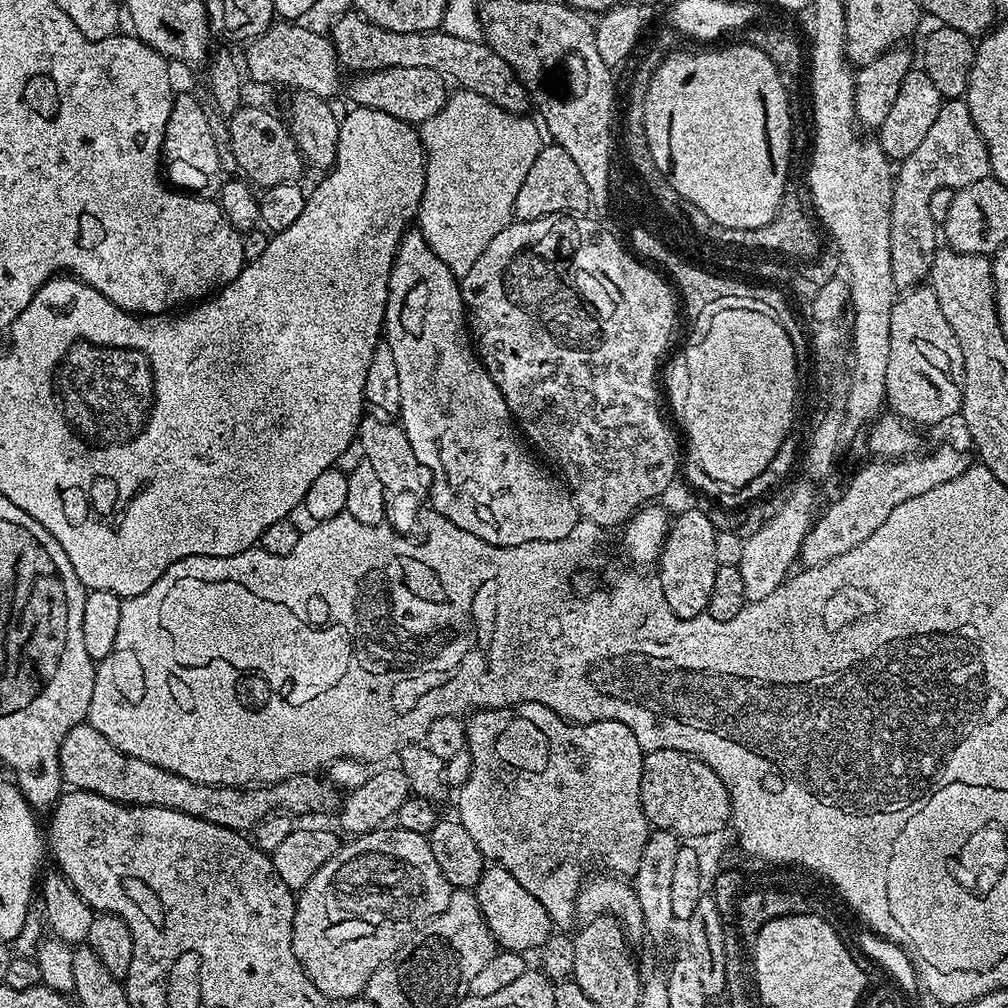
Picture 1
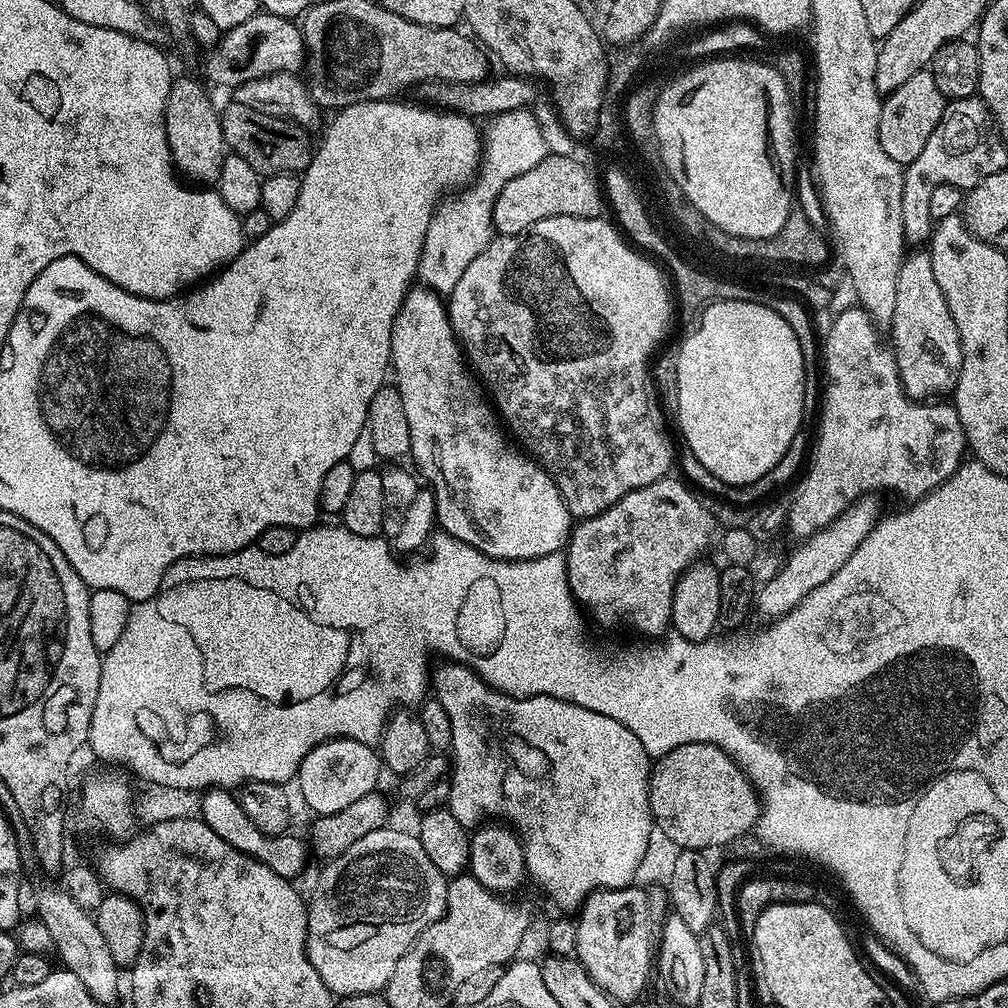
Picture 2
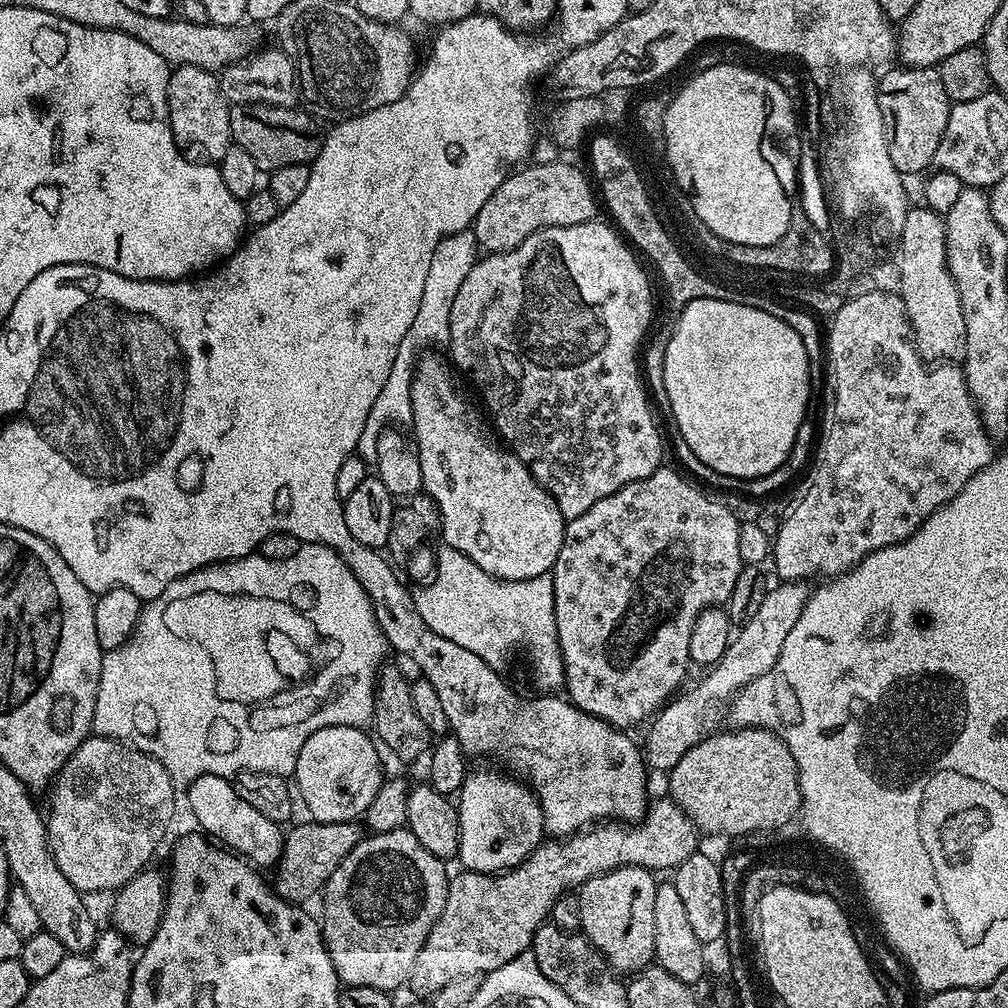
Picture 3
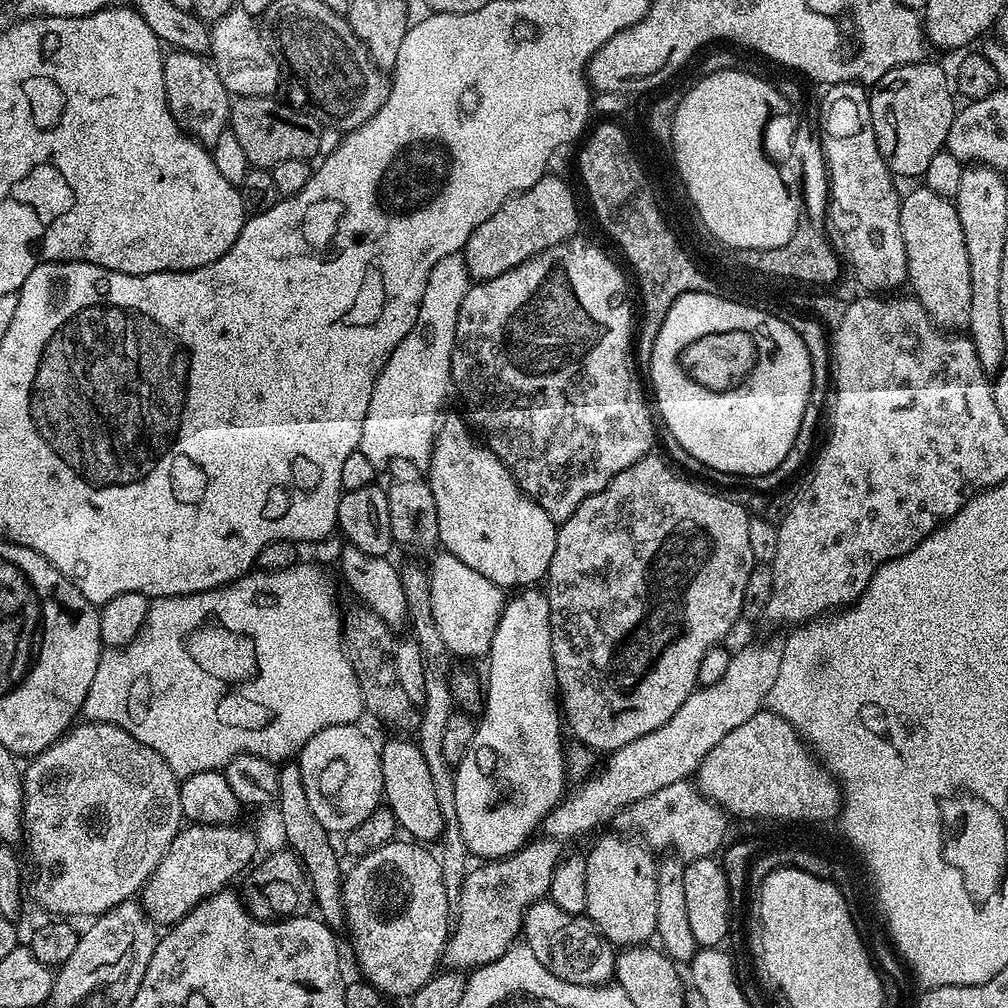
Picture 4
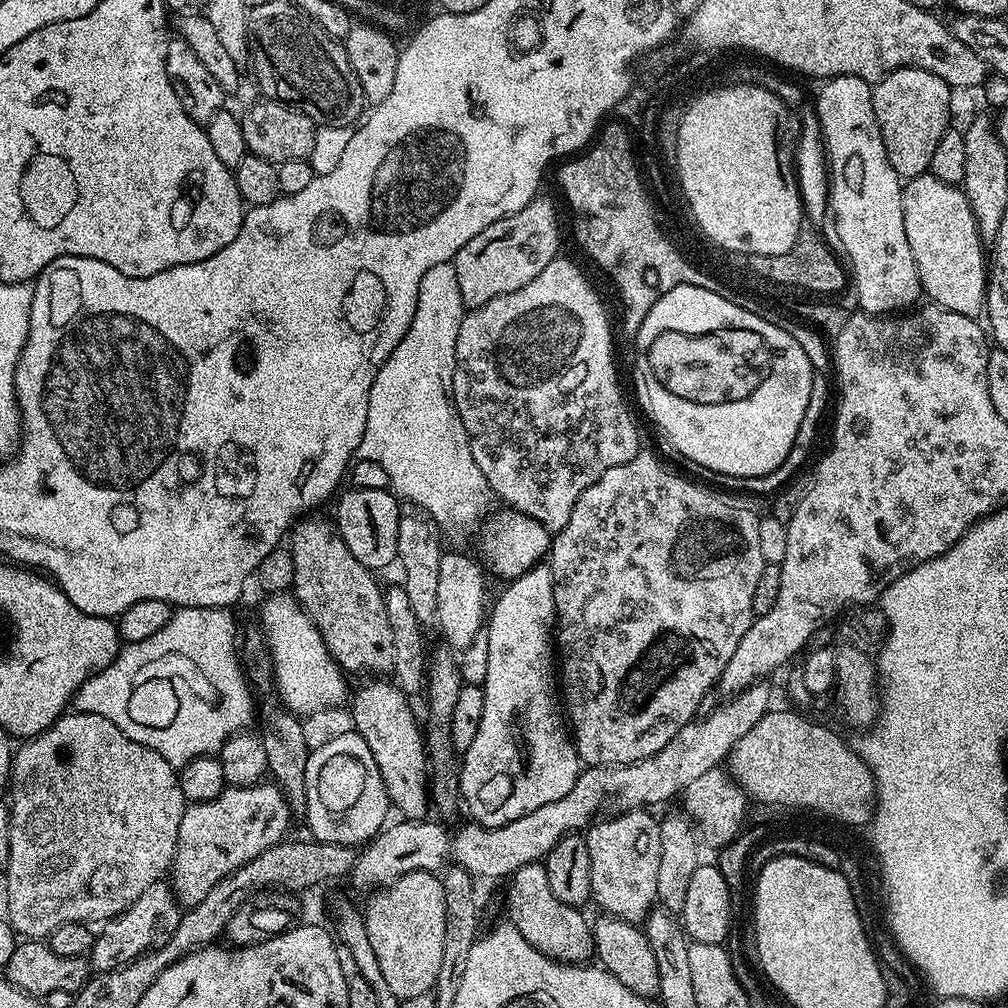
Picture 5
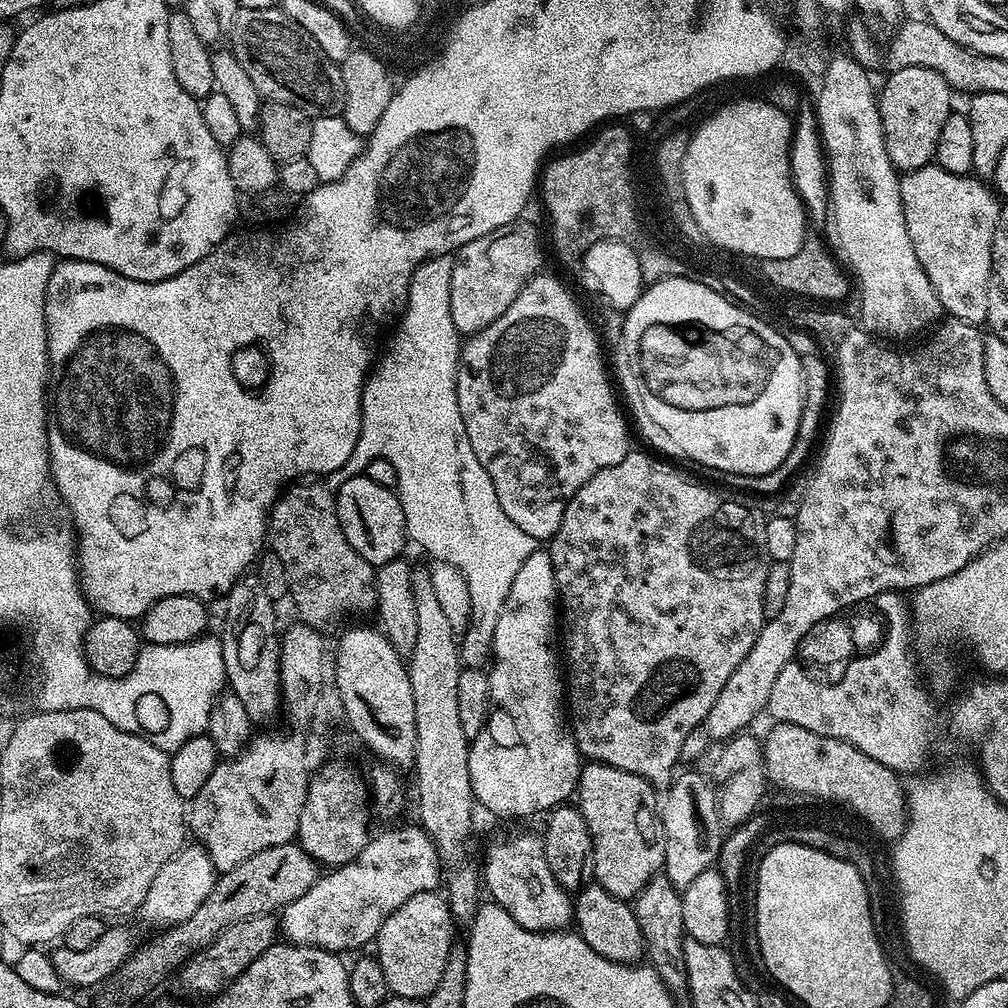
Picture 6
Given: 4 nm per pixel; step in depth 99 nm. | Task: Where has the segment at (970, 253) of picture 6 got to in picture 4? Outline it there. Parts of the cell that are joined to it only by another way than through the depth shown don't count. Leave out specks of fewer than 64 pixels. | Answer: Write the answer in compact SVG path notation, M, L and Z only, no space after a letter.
M917 186L909 196L905 195L900 201L900 233L906 250L906 266L908 267L907 283L912 284L911 295L919 300L920 305L928 311L932 323L944 330L964 330L970 322L970 258L966 258L966 238L962 230L962 222L958 222L958 210L955 203L949 197L934 194L934 190Z

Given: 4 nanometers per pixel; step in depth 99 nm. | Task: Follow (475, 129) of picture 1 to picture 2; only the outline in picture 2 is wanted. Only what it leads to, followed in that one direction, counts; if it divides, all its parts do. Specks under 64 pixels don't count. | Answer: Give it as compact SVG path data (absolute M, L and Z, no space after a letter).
M528 108L498 114L491 117L487 124L488 129L485 127L482 132L484 145L479 172L467 190L459 191L458 196L453 195L441 203L430 218L430 230L426 230L418 280L423 287L431 288L437 294L451 294L466 266L470 266L470 262L474 262L474 258L478 258L478 254L482 254L494 238L492 215L494 202L498 194L502 194L502 186L506 186L510 178L526 174L526 170L538 166L538 162L550 154L542 138L542 130Z

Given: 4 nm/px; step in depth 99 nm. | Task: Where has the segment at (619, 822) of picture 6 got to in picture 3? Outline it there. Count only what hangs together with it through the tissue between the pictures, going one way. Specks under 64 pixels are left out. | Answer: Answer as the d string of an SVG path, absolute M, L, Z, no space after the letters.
M626 864L592 876L578 889L583 935L617 973L635 974L654 960L654 894L657 877L649 869Z

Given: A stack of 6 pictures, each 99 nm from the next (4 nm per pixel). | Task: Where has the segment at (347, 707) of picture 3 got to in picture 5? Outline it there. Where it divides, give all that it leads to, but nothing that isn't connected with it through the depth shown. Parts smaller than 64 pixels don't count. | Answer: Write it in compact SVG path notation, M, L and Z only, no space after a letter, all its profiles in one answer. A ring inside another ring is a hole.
M272 594L267 599L260 608L260 620L268 635L266 647L272 657L272 675L275 687L280 687L279 699L283 707L301 718L307 718L311 712L336 708L343 700L345 703L350 688L344 685L341 669L326 650L322 634L305 614L304 607L291 594ZM182 608L177 609L171 619L168 620L157 634L152 634L150 638L143 639L142 642L127 644L121 647L119 655L116 656L114 662L102 671L93 675L82 687L76 691L74 697L74 708L77 712L93 712L104 718L110 719L128 738L134 738L138 742L142 742L142 746L150 746L150 750L154 750L158 754L162 754L162 758L166 758L166 762L170 762L173 768L179 770L185 764L190 763L194 758L199 756L207 756L209 754L219 753L220 748L229 737L243 731L249 724L251 718L256 714L256 705L252 702L251 685L247 679L247 675L240 657L236 654L236 624L232 618L233 613L227 609L218 608Z

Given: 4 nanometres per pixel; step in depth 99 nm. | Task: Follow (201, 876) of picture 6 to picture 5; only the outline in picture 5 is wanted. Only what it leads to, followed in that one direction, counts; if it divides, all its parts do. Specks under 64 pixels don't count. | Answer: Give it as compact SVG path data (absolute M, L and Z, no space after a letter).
M161 882L146 886L142 894L124 912L118 913L103 925L104 933L97 935L92 941L90 964L97 973L111 972L123 968L137 960L146 952L167 943L175 930L178 929L182 915L173 889L167 888L167 883Z

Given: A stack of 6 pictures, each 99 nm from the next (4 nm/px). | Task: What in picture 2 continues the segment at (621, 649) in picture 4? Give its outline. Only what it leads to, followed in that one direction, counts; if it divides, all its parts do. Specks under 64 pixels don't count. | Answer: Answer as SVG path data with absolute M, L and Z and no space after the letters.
M672 479L650 482L650 486L626 494L614 506L602 510L602 514L581 520L572 529L564 552L568 585L590 620L592 615L593 622L604 628L616 628L624 623L644 636L663 637L670 628L673 588L686 569L703 557L700 555L712 540L712 516L704 509L701 497L683 479Z

